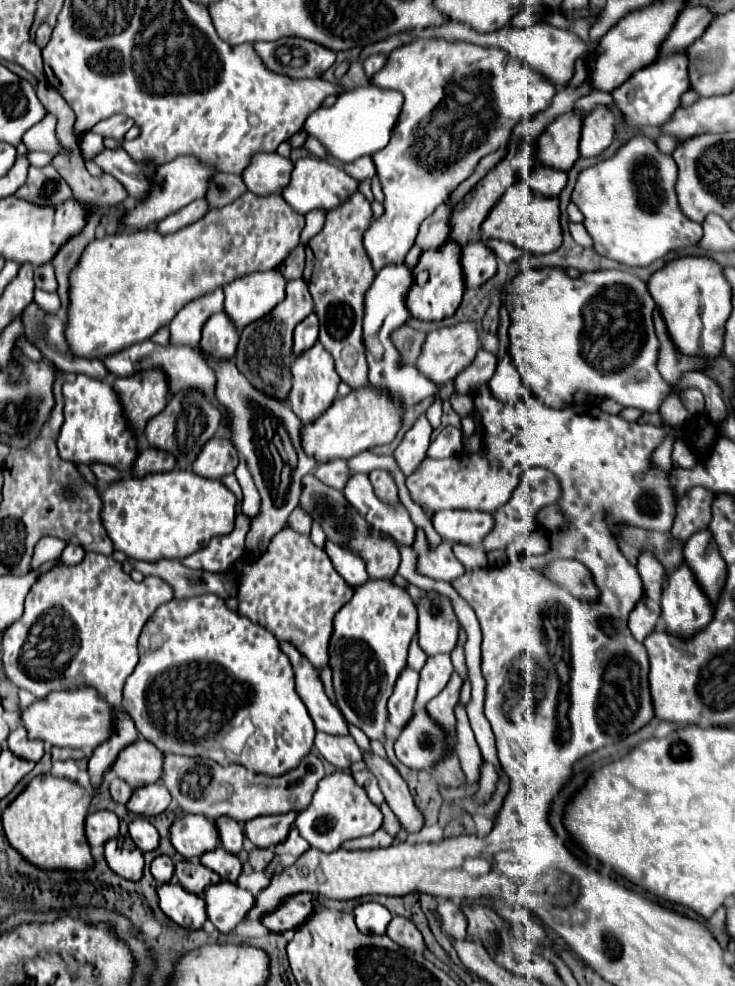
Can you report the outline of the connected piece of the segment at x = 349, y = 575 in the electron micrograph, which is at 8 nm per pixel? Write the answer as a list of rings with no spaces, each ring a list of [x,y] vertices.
[[[326,542],[326,554],[330,556],[334,570],[346,580],[346,584],[350,584],[350,588],[358,588],[358,586],[362,586],[362,582],[368,580],[362,558],[358,558],[350,550],[344,550],[332,542]]]

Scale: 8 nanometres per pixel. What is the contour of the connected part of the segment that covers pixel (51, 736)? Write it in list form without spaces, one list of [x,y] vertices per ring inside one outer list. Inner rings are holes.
[[[92,688],[52,692],[44,700],[36,700],[28,708],[24,708],[20,720],[28,732],[28,738],[42,740],[48,742],[50,746],[60,746],[60,748],[94,750],[98,742],[104,742],[112,732],[110,704],[104,702]]]

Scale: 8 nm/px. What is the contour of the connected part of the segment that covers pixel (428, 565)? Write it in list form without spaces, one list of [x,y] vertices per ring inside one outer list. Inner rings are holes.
[[[424,530],[416,532],[416,540],[414,540],[412,548],[418,554],[416,570],[422,576],[452,582],[454,578],[458,578],[466,572],[464,566],[460,566],[460,562],[452,554],[452,544],[440,542],[438,546],[428,546]]]

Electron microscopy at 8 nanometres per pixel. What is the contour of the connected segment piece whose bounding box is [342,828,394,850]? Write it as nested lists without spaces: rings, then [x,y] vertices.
[[[376,830],[374,834],[370,836],[364,836],[364,838],[356,838],[356,840],[348,840],[342,844],[342,848],[346,850],[366,850],[366,848],[386,848],[386,846],[392,846],[394,838],[386,832],[386,830]]]

